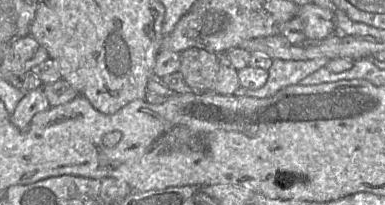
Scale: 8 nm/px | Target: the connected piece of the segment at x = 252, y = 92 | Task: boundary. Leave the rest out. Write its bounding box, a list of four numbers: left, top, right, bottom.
[235,59,331,98]

